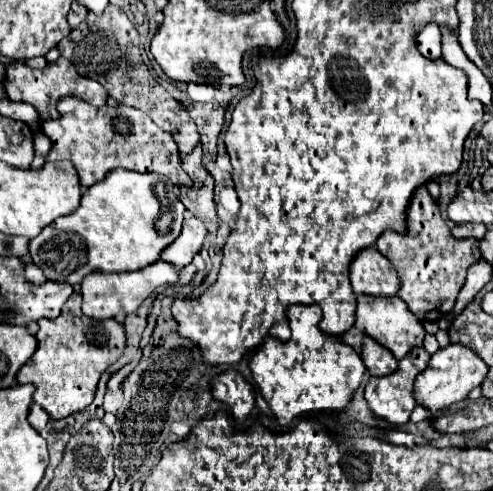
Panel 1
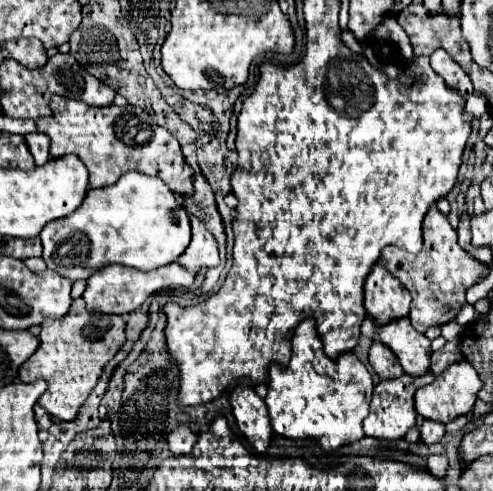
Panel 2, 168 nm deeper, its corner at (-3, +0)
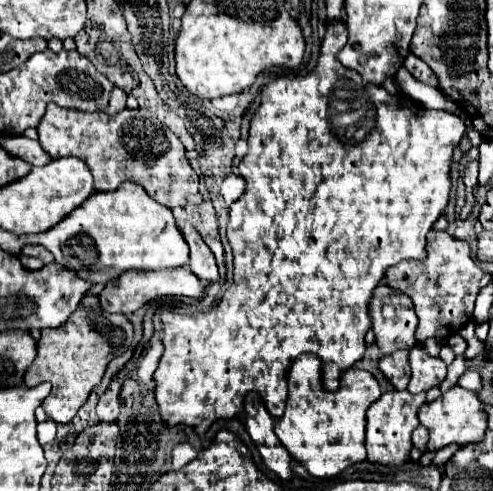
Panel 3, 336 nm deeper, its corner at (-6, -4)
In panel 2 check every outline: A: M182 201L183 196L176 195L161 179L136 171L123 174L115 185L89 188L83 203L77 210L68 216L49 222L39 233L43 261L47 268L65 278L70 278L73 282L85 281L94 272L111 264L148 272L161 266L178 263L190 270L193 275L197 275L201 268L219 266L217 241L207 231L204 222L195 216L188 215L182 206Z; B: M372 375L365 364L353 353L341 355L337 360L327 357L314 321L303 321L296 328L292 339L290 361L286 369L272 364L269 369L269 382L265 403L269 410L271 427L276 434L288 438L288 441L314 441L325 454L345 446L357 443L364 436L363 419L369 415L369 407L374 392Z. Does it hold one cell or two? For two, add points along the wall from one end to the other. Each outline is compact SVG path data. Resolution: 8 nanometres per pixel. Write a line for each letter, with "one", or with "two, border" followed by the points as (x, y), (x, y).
A: two, border (190, 215), (188, 220), (191, 226), (191, 236), (188, 245), (177, 258), (178, 262)
B: one

